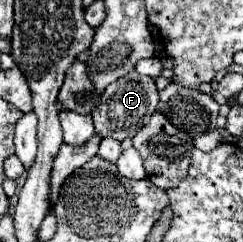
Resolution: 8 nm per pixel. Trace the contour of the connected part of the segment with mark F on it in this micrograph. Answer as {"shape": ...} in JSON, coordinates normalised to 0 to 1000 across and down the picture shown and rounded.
{"shape":[[[543,289],[535,306],[477,331],[428,372],[412,430],[379,463],[395,554],[412,554],[412,570],[469,570],[494,587],[510,570],[551,570],[568,554],[568,512],[576,529],[593,529],[617,479],[642,463],[642,438],[650,438],[650,372],[642,372],[634,322],[576,314],[568,298]]]}

